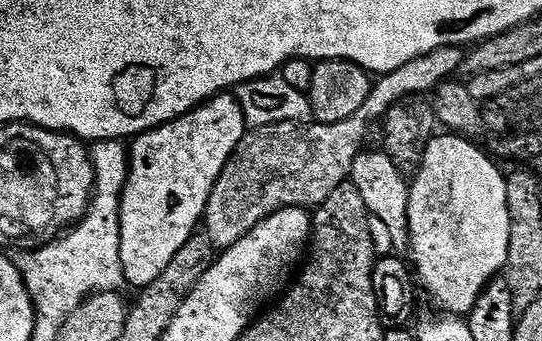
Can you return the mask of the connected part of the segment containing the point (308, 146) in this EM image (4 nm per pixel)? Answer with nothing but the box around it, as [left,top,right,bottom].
[203,46,466,249]

